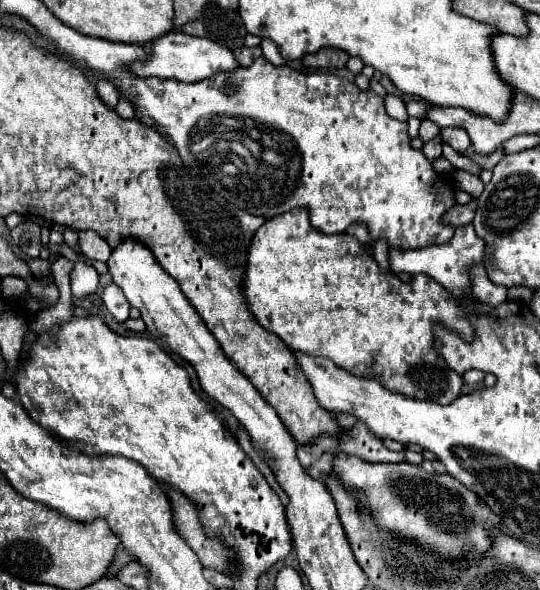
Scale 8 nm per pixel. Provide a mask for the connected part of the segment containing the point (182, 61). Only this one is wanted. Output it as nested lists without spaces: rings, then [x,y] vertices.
[[[181,31],[165,33],[163,37],[159,37],[159,41],[153,41],[151,45],[145,47],[149,49],[147,61],[135,61],[135,65],[131,65],[131,71],[137,77],[161,77],[161,79],[179,79],[193,83],[193,81],[203,81],[219,71],[231,71],[239,67],[233,53],[227,47],[207,37],[193,37]]]

